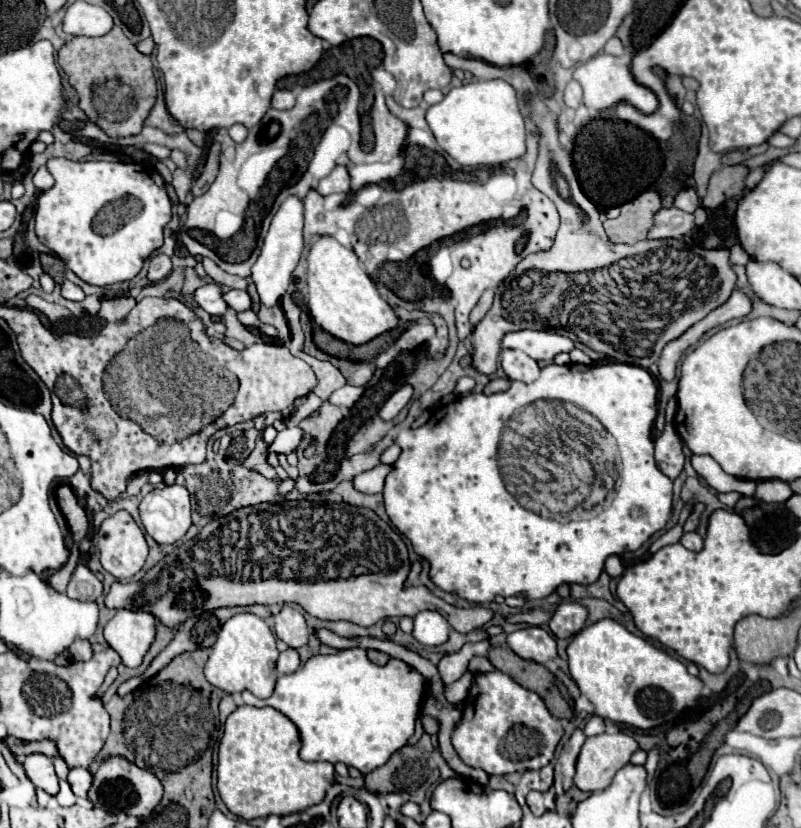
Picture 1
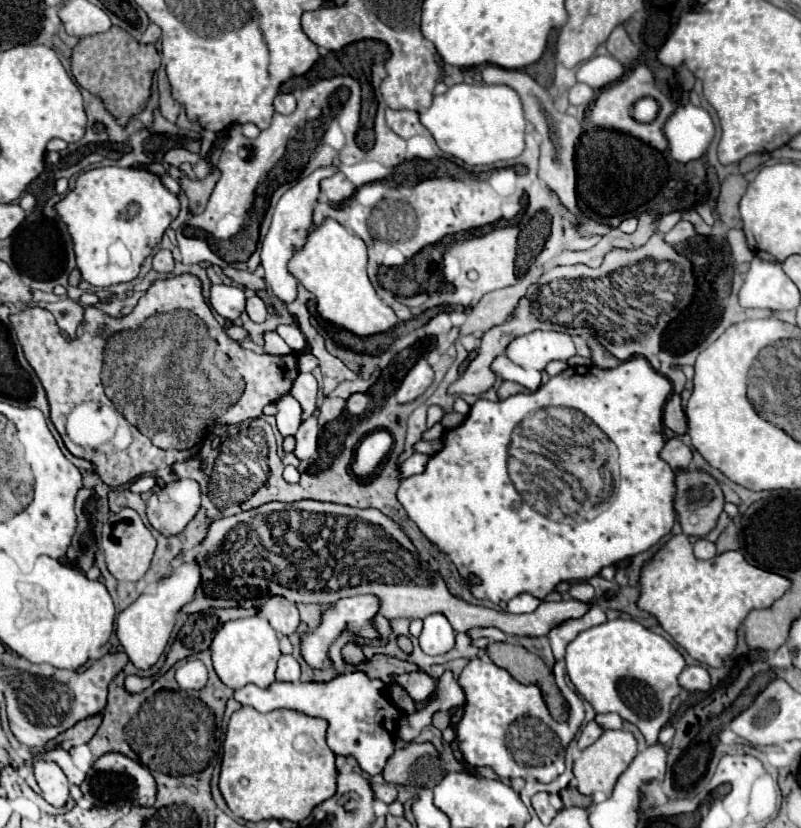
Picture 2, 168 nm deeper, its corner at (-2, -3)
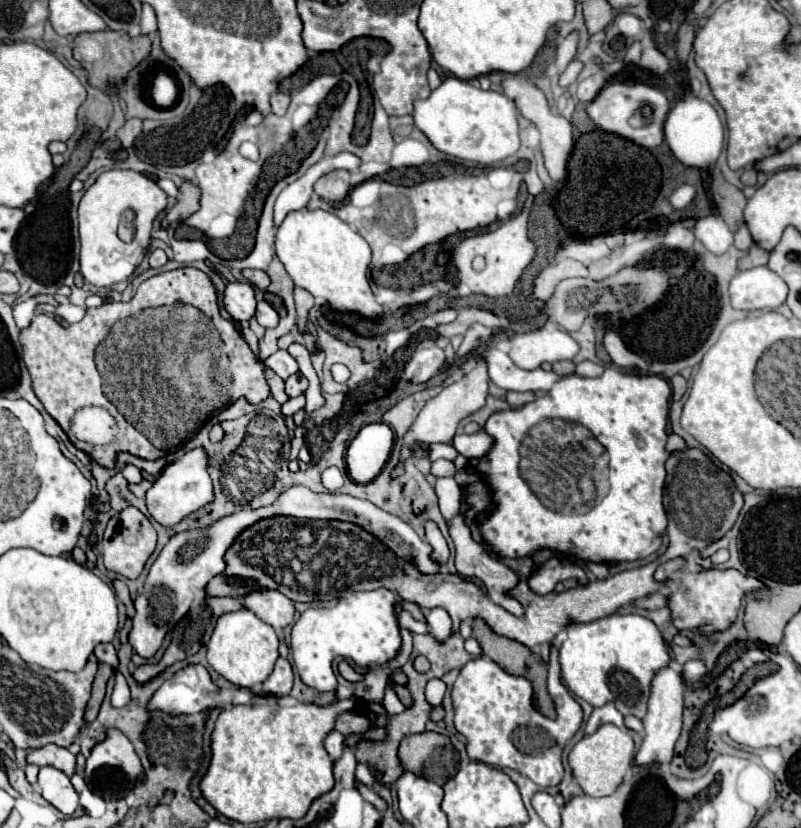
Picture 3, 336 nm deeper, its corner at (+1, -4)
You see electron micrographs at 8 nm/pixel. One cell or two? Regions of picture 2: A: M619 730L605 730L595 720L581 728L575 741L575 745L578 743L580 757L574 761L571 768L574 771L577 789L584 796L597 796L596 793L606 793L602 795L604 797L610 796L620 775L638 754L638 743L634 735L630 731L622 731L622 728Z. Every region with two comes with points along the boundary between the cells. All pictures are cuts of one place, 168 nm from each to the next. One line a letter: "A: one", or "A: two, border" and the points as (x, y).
A: two, border (605, 730), (592, 742), (579, 751)

